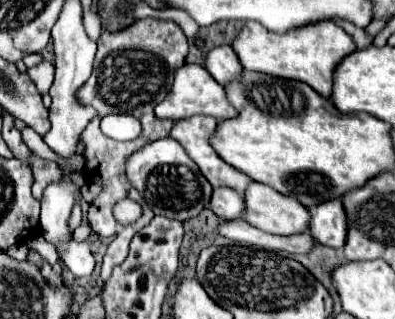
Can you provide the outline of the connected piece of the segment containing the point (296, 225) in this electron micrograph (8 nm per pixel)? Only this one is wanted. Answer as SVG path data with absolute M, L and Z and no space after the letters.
M255 181L245 191L245 211L241 217L261 231L275 235L301 233L309 221L307 209L295 197L283 197L269 185Z

